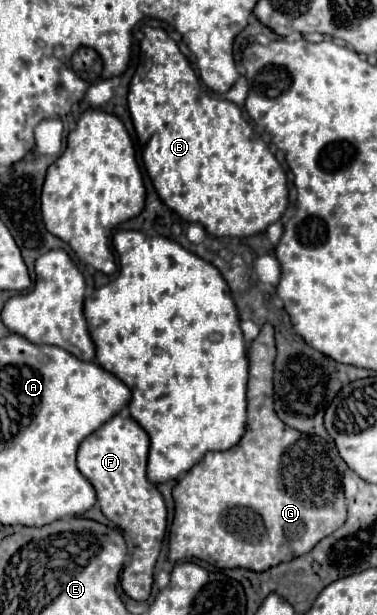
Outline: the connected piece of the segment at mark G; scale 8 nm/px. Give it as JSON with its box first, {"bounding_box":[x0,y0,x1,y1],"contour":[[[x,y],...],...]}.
{"bounding_box":[169,325,347,571],"contour":[[[263,325],[261,333],[247,349],[249,383],[247,383],[247,429],[241,441],[227,451],[207,453],[185,477],[173,487],[175,517],[169,533],[169,561],[203,559],[221,569],[243,567],[267,571],[281,561],[311,551],[323,537],[331,535],[345,523],[347,505],[343,499],[341,479],[337,475],[337,449],[319,435],[305,435],[287,427],[273,411],[273,359],[275,339],[273,325]]]}

